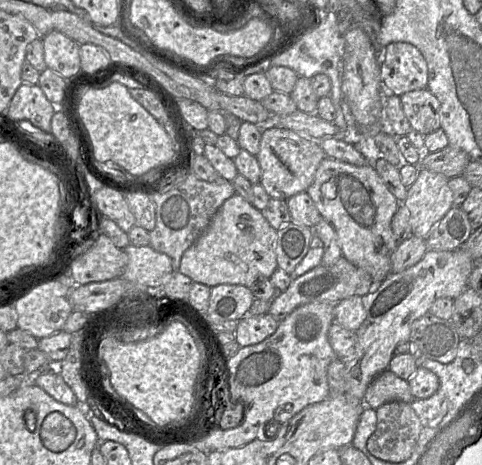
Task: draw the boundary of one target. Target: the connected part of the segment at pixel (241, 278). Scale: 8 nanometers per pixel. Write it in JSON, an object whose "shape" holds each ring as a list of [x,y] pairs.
{"shape":[[[235,193],[220,206],[208,227],[183,253],[179,272],[209,287],[230,284],[250,288],[258,280],[269,279],[278,268],[276,235],[277,231],[262,212]]]}

